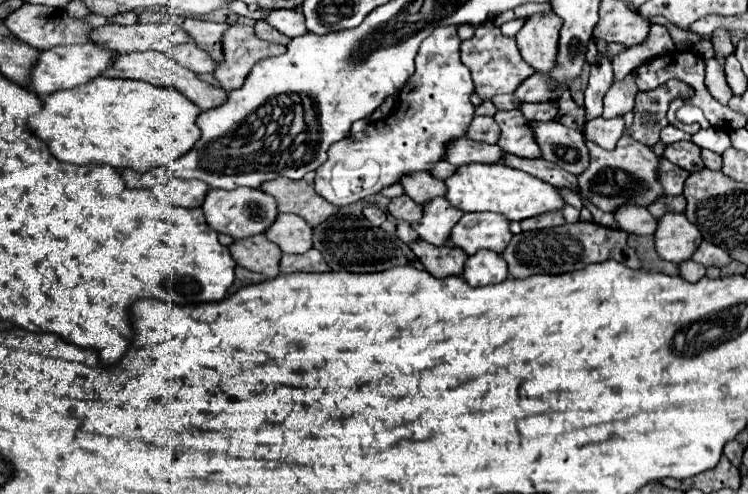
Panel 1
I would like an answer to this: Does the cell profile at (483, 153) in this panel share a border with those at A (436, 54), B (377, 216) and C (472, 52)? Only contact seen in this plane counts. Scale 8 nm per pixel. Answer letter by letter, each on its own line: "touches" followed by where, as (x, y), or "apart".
A: touches (448, 142)
B: apart
C: apart

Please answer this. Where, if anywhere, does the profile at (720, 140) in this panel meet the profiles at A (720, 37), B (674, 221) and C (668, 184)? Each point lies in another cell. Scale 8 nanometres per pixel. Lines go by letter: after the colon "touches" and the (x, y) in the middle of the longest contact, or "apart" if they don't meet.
A: apart
B: apart
C: apart

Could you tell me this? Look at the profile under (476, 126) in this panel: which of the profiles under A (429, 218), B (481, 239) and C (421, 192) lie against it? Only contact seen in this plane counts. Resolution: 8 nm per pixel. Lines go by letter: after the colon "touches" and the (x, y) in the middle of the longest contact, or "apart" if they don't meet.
A: apart
B: apart
C: apart

